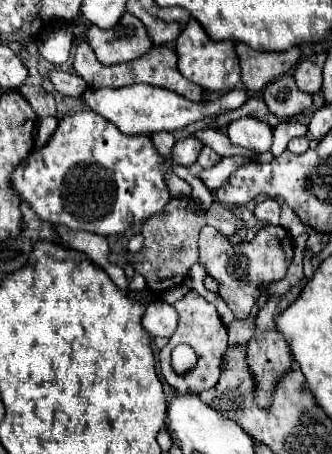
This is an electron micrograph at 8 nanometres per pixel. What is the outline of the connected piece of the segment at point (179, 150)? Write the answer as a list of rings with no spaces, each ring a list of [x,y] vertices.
[[[195,137],[179,141],[173,147],[173,161],[183,165],[183,167],[189,167],[189,165],[193,165],[197,161],[197,155],[199,155],[201,147],[203,147],[203,143],[199,139],[195,139]]]

